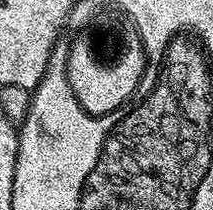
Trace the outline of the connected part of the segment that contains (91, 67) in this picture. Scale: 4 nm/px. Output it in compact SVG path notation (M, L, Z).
M74 36L71 43L73 46L69 49L69 58L64 58L63 71L69 80L68 92L73 92L72 100L80 109L93 117L102 117L120 109L136 94L133 92L140 87L141 77L143 81L147 73L147 54L142 41L137 45L137 49L133 49L133 57L129 57L129 53L117 53L113 61L99 53L93 53L93 45L89 45L85 37Z

